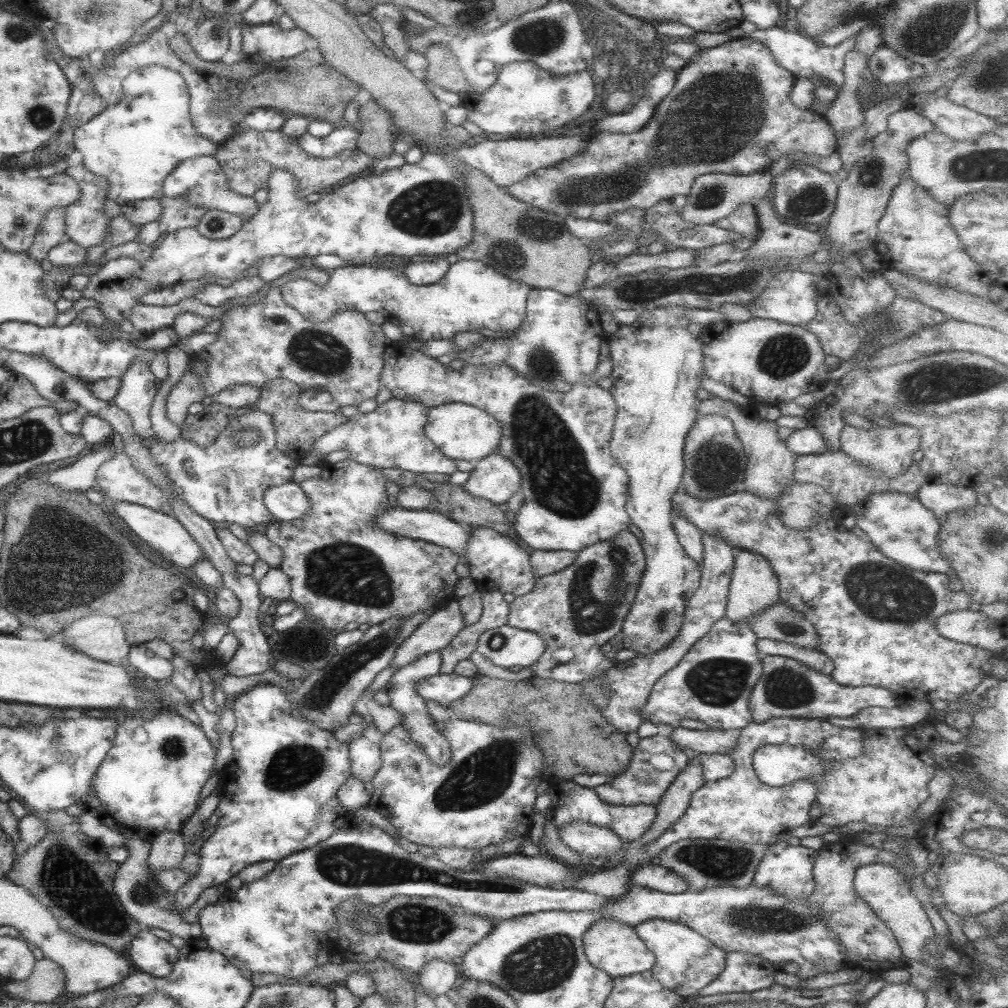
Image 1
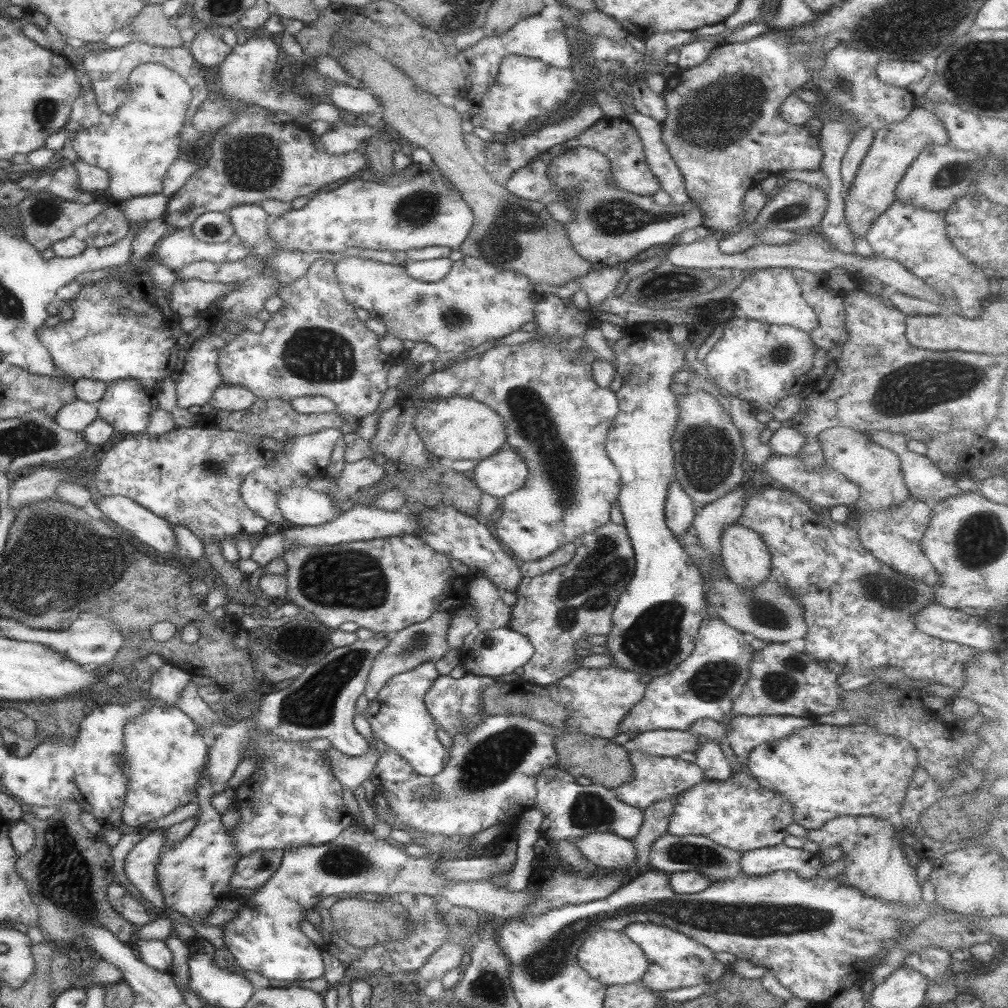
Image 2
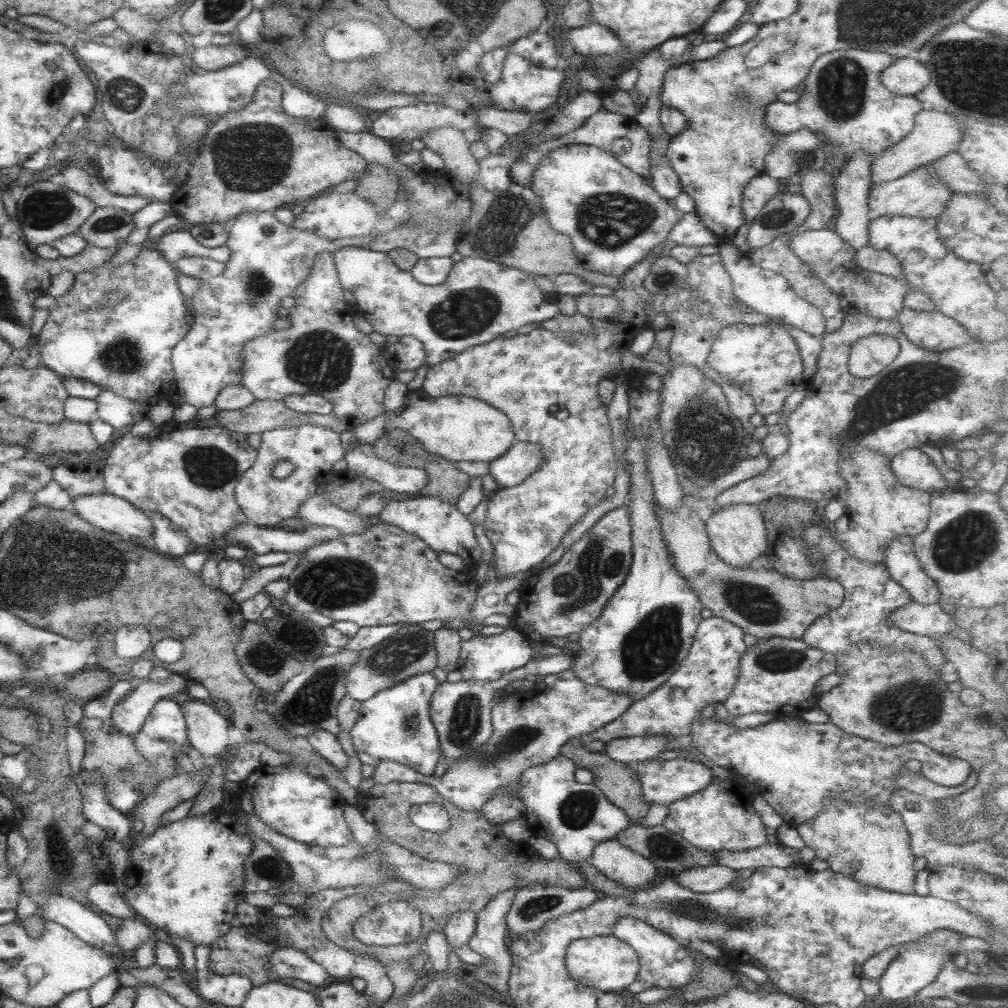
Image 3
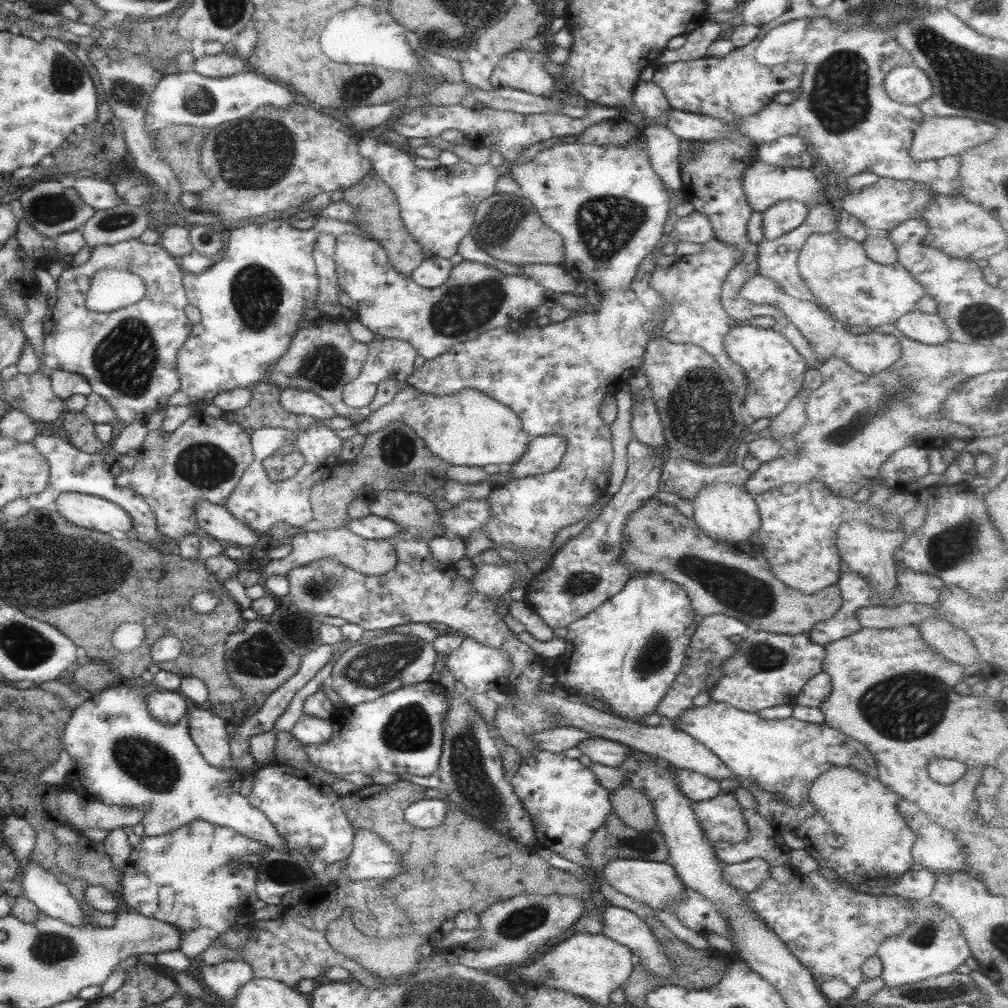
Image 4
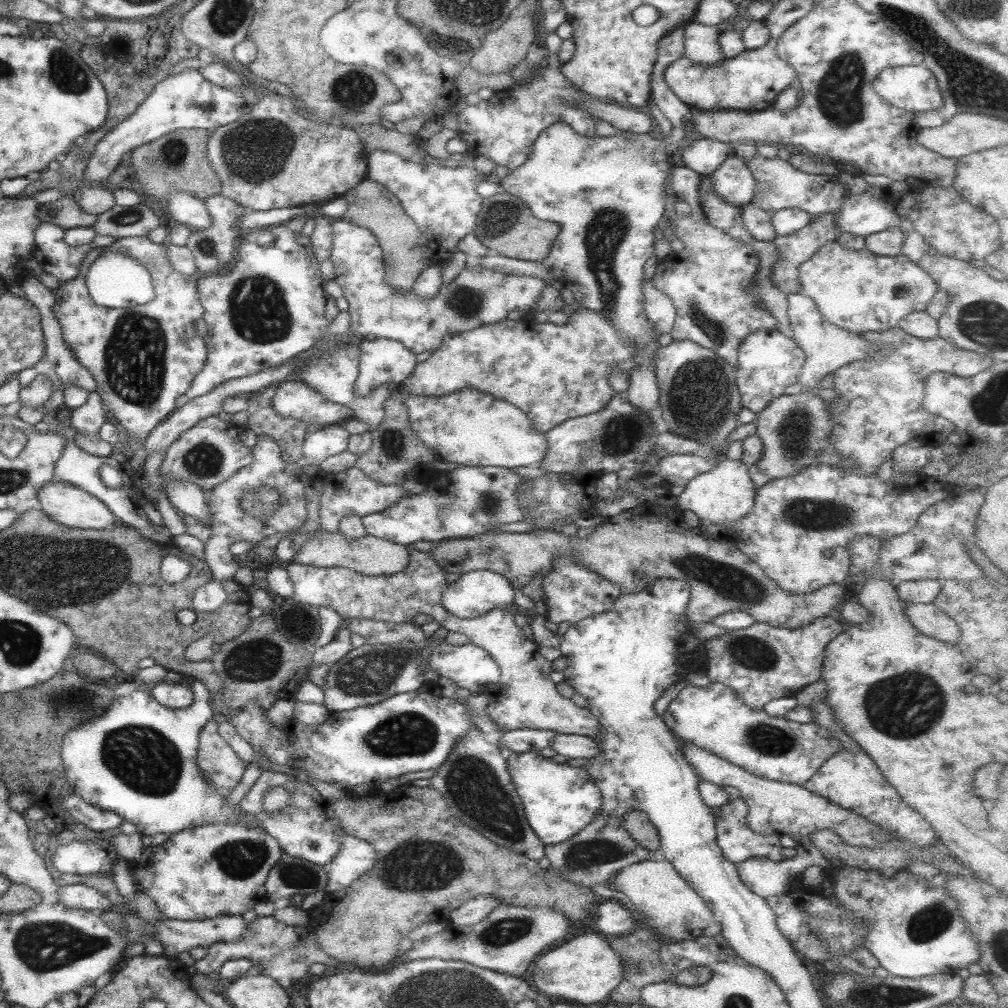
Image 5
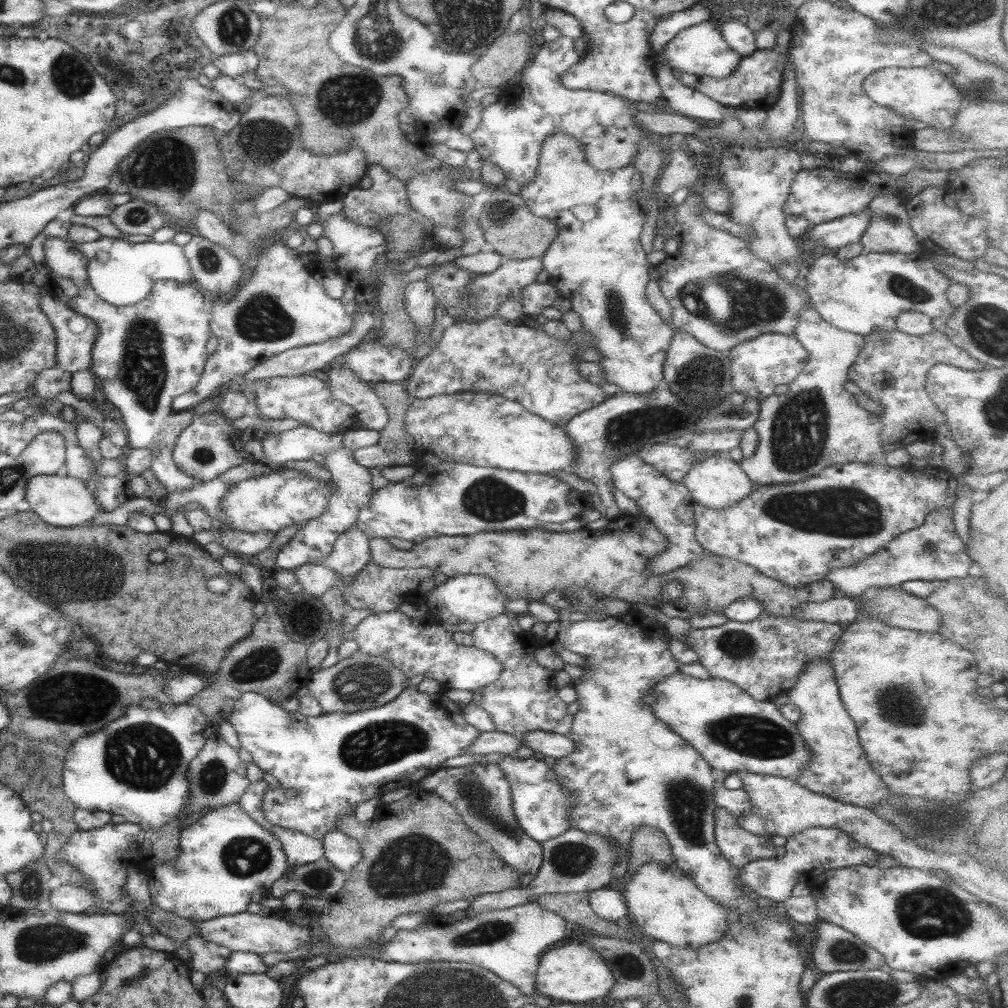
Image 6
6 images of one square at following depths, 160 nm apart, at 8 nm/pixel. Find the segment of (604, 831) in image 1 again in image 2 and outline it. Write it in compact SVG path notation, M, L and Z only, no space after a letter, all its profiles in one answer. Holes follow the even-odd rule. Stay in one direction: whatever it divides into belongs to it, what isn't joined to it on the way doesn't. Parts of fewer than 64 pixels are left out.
M589 832L574 842L579 852L600 869L628 870L636 862L636 848L630 839L623 839L610 832Z

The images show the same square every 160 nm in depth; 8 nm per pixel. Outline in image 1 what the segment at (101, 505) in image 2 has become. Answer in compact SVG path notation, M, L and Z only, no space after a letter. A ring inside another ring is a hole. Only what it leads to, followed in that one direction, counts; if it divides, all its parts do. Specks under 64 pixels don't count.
M120 502L115 504L113 514L123 520L123 524L143 542L147 542L147 546L151 546L153 550L157 550L161 556L165 556L169 562L173 562L179 568L185 568L190 572L190 568L199 560L204 558L200 546L191 538L191 535L181 526L181 523L173 516L167 516L165 513L154 511L138 504L129 504Z

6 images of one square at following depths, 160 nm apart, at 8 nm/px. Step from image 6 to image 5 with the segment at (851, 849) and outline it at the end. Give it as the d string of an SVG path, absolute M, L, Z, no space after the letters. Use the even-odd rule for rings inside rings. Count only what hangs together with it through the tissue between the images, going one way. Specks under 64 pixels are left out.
M802 842L794 846L795 854L790 859L783 859L779 862L772 861L771 859L753 859L749 858L737 864L737 872L739 880L743 885L753 894L760 896L762 899L769 898L770 896L777 896L785 893L789 888L789 882L795 876L801 876L801 872L807 866L829 866L824 856L816 849L813 844L805 845Z

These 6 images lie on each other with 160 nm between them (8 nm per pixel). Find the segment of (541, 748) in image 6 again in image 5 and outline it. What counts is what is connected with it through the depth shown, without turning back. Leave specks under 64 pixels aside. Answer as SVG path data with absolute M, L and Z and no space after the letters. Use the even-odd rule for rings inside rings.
M555 733L548 747L555 752L555 755L568 759L589 759L599 754L599 749L591 737L577 734Z

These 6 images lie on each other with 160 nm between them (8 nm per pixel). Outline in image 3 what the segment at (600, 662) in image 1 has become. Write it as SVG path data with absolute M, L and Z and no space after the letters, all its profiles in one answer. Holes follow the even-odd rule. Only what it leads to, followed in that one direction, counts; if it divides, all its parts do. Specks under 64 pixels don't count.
M625 503L620 507L607 511L597 522L586 530L576 541L567 547L562 556L549 567L529 574L519 588L519 602L509 612L509 629L525 636L533 646L546 646L549 638L563 638L568 634L579 633L585 626L597 620L601 610L609 601L609 597L619 588L628 573L632 559L631 529L628 519L628 508Z

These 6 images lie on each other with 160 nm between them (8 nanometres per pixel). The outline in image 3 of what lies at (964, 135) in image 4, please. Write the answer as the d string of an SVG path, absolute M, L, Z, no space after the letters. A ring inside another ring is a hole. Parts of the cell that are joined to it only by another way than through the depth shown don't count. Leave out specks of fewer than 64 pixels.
M921 109L913 118L911 131L897 144L893 144L893 147L885 149L870 160L870 188L881 182L895 180L918 167L934 164L938 159L954 152L961 141L961 133L963 133L961 124L953 120L950 114Z

